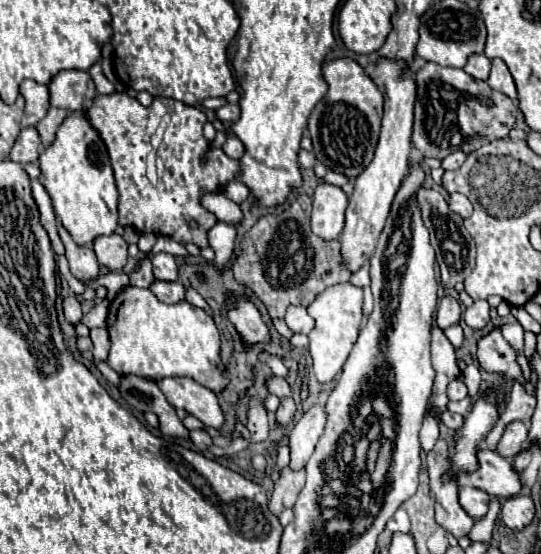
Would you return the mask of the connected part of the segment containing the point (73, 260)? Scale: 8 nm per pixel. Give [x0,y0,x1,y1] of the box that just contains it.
[57,222,99,282]

